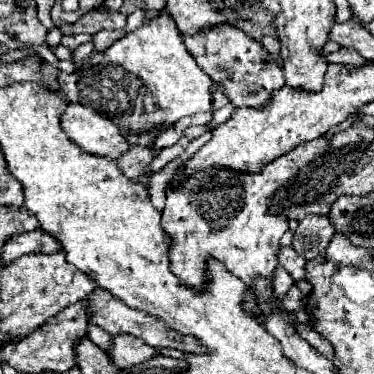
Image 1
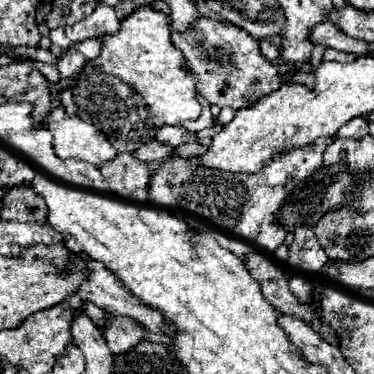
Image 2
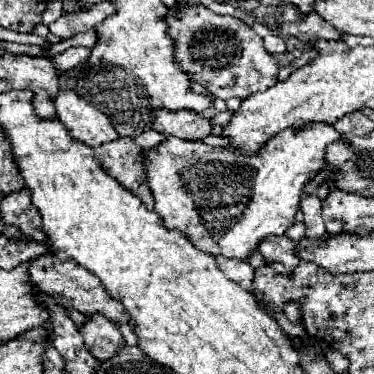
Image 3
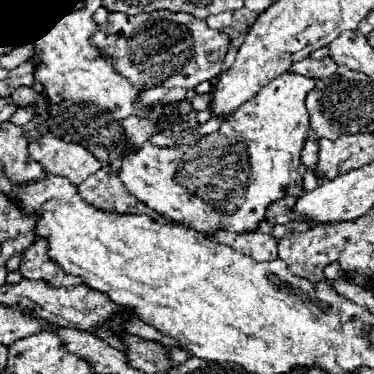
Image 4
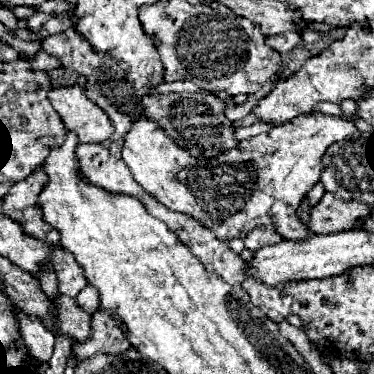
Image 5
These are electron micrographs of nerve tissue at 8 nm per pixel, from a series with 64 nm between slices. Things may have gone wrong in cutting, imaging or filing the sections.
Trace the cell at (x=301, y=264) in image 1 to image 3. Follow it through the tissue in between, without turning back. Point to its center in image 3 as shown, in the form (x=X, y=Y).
(x=278, y=248)

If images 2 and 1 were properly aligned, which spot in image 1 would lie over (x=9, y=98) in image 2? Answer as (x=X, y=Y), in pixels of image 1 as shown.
(x=17, y=83)

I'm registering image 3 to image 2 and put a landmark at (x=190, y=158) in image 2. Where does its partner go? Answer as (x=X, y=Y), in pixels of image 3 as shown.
(x=195, y=148)

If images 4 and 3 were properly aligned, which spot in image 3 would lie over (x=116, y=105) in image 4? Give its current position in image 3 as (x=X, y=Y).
(x=150, y=85)

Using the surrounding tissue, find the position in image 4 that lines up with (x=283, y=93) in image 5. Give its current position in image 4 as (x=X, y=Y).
(x=242, y=65)

